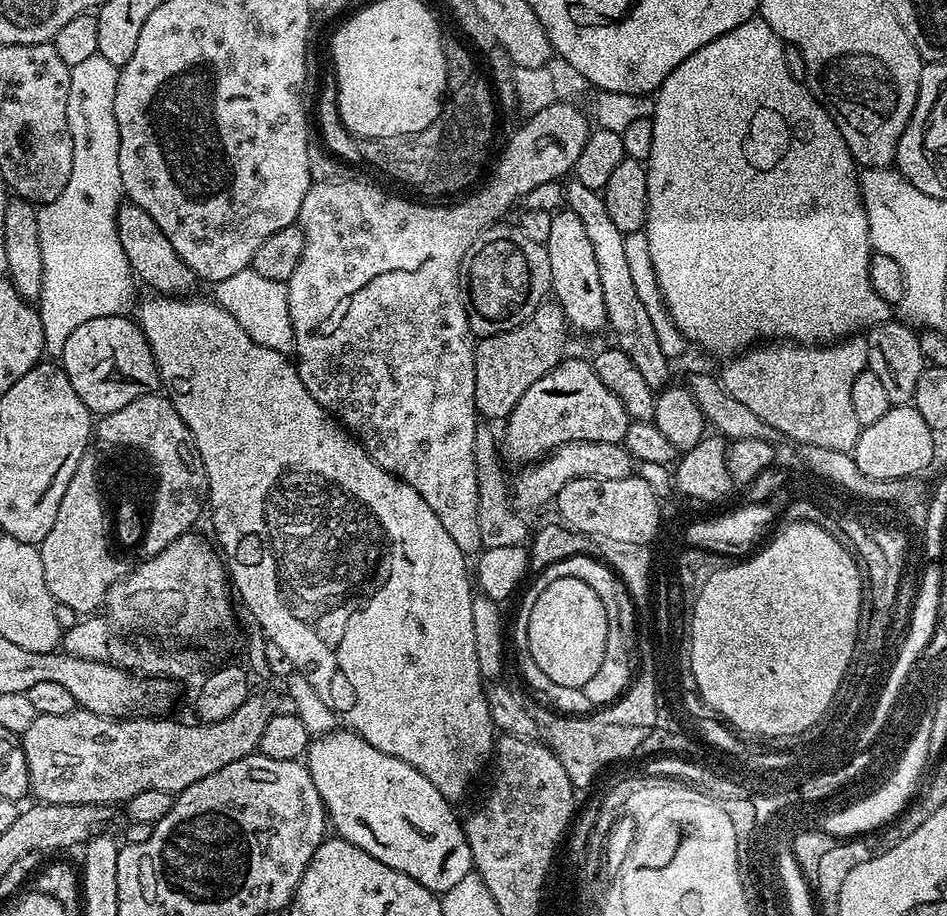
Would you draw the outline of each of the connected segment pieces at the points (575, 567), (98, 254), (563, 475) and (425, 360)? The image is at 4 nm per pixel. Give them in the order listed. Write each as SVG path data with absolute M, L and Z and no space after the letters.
M585 554L571 556L562 562L554 562L554 566L548 568L548 576L544 576L544 580L552 580L552 576L582 578L582 582L586 582L586 586L590 586L590 590L594 590L594 594L598 594L598 598L602 598L608 627L606 654L602 654L602 666L598 666L598 670L585 682L582 689L583 699L589 705L594 704L592 706L607 706L614 703L628 689L628 685L634 679L634 664L628 660L628 656L624 656L624 640L620 640L620 624L616 624L616 612L620 612L620 608L616 608L616 584L612 584L615 574L607 564L602 563L601 560L595 560L592 555Z
M99 54L71 69L67 114L74 146L74 170L70 170L70 182L66 182L66 190L62 190L57 200L36 209L42 252L38 311L44 350L52 358L63 357L66 338L78 326L90 322L90 318L131 313L137 299L137 281L128 265L126 250L118 242L116 225L124 187L118 164L120 135L118 118L114 118L114 94L122 72Z
M575 440L558 446L547 456L519 469L510 484L510 495L517 509L536 508L539 504L551 505L556 495L574 478L626 478L633 475L634 461L623 443L586 442Z
M555 102L545 109L531 113L525 124L513 134L492 172L492 181L481 192L473 194L469 200L456 204L453 208L439 208L439 203L415 204L412 200L403 200L400 196L387 196L380 188L367 184L364 180L344 180L337 178L328 181L318 181L308 188L306 198L302 198L302 210L298 227L304 232L304 249L298 266L294 266L294 274L286 281L288 286L288 306L290 308L290 322L294 326L294 342L296 350L294 363L296 372L302 378L302 386L310 390L310 398L323 406L329 416L335 418L351 435L360 441L378 462L390 474L394 474L402 482L409 484L418 494L422 494L422 502L438 514L438 522L449 532L450 538L465 554L476 554L483 549L481 533L478 531L478 483L475 478L474 430L478 421L476 403L474 402L474 366L476 365L476 350L474 347L474 333L468 325L466 310L460 290L460 263L470 250L474 238L485 228L497 223L508 212L512 203L519 201L534 186L542 186L542 182L559 181L573 171L578 162L578 154L582 154L582 146L586 146L590 131L590 120L572 104Z

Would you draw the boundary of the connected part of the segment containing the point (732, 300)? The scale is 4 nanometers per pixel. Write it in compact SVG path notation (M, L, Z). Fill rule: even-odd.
M747 20L742 22L742 26L734 26L734 30L714 38L714 42L706 42L702 50L690 54L686 62L678 65L664 79L654 96L656 108L650 117L654 126L654 142L646 161L648 222L642 232L648 238L648 253L660 287L660 296L676 328L695 347L697 344L723 358L731 358L751 349L757 342L795 342L801 346L823 346L870 329L894 316L893 305L878 298L878 294L874 294L874 286L870 286L870 258L874 249L870 242L868 215L860 197L856 159L850 154L828 109L812 97L812 93L799 79L796 81L792 77L788 60L784 57L784 48L785 41L774 34L774 30L770 30L765 20Z

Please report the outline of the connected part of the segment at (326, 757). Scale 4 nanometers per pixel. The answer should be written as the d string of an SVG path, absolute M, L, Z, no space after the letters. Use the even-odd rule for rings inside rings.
M351 730L321 732L309 743L306 763L339 839L366 850L426 890L443 894L473 871L470 846L453 805L414 766L382 754Z

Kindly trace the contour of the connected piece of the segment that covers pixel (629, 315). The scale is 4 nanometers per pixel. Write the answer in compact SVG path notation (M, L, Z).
M572 178L564 184L564 202L567 211L578 214L582 226L586 229L586 235L590 238L590 246L594 249L594 263L598 265L598 279L602 282L602 302L606 302L606 314L608 315L607 327L612 328L612 336L615 347L621 348L626 354L630 354L630 362L638 366L642 378L653 390L660 390L669 383L668 364L670 358L662 354L662 346L658 346L658 338L654 334L654 326L642 301L638 299L638 293L630 275L626 259L626 233L614 226L610 214L606 214L606 202L603 195L597 189L590 186L582 186Z

